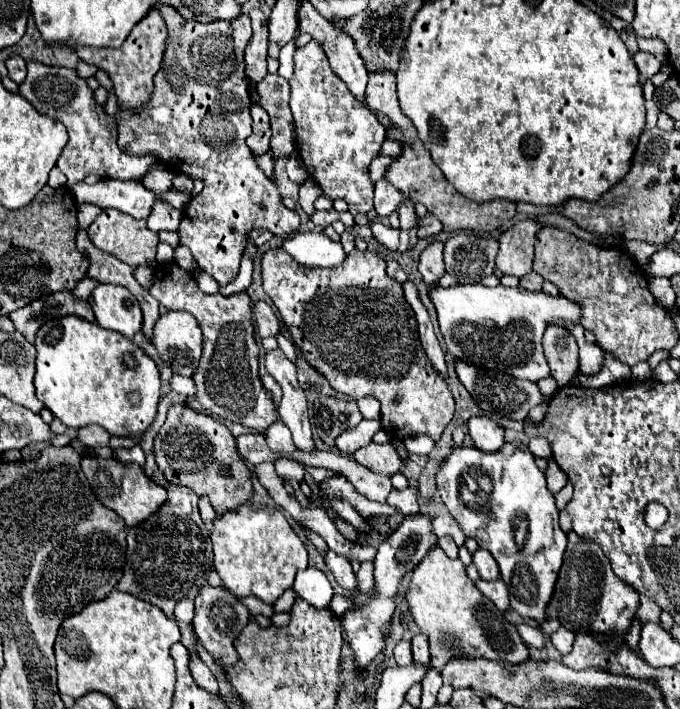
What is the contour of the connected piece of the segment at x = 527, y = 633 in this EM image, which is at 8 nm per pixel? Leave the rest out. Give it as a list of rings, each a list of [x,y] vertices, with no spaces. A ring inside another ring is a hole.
[[[525,623],[517,625],[516,628],[518,632],[520,632],[522,640],[524,640],[528,646],[534,646],[534,648],[540,648],[540,650],[544,648],[546,640],[544,640],[540,628],[532,628],[532,626],[528,626],[528,624]]]

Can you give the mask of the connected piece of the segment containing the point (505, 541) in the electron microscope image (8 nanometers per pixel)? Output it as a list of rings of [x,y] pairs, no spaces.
[[[506,444],[496,454],[486,454],[478,448],[454,448],[448,460],[442,462],[440,472],[436,474],[436,484],[438,494],[442,496],[448,512],[460,524],[462,532],[468,538],[474,538],[480,548],[486,548],[494,556],[500,568],[500,578],[510,592],[512,610],[516,610],[524,618],[544,622],[546,606],[552,598],[554,584],[562,566],[566,534],[558,524],[558,508],[554,504],[554,496],[548,492],[544,472],[538,470],[538,466],[534,464],[534,456],[528,450],[518,448],[516,444]]]

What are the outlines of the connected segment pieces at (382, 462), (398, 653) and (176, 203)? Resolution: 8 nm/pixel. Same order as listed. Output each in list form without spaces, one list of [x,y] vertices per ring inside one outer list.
[[[386,442],[386,444],[368,444],[364,448],[360,448],[356,454],[354,454],[356,462],[366,466],[368,470],[372,472],[378,472],[378,474],[384,474],[384,476],[392,476],[394,472],[400,470],[400,456],[396,452],[396,448]]]
[[[400,640],[394,648],[394,658],[398,662],[398,666],[408,666],[412,662],[412,648],[410,648],[410,642],[406,640]]]
[[[170,188],[168,191],[162,193],[161,197],[164,201],[168,202],[181,212],[186,210],[186,206],[188,206],[190,200],[192,199],[192,196],[187,195],[186,193],[176,192],[173,188]]]

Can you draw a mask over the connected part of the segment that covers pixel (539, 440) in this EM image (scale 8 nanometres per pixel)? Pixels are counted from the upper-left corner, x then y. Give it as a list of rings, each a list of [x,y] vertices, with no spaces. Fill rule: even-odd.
[[[542,436],[532,438],[530,444],[528,444],[528,450],[530,450],[534,456],[540,456],[542,460],[550,460],[550,456],[552,456],[552,450],[550,450],[548,440],[542,438]]]

